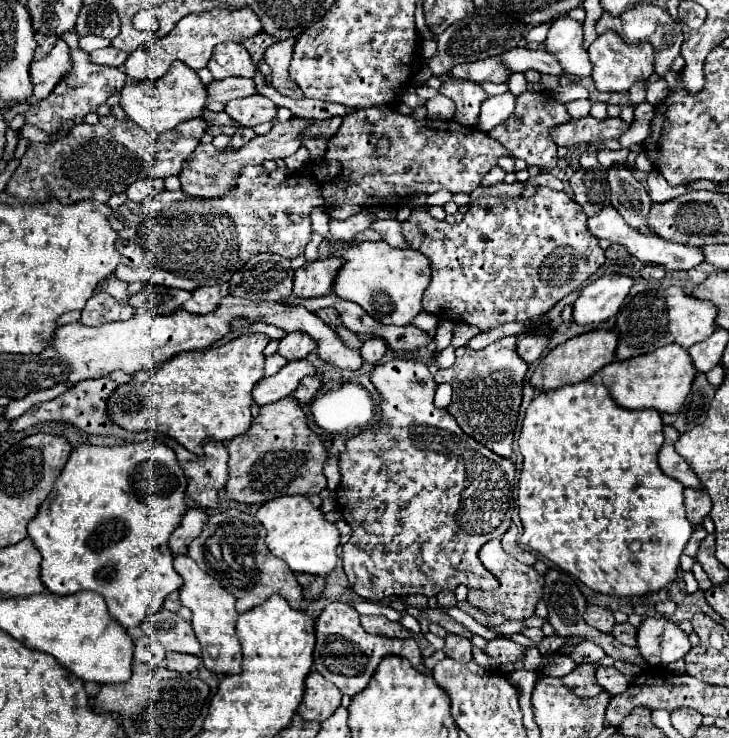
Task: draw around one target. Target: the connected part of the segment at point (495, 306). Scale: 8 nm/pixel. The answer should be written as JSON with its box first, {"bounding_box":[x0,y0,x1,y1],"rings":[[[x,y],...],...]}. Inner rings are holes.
{"bounding_box":[402,187,604,331],"rings":[[[538,187],[534,197],[480,197],[460,223],[432,219],[422,207],[402,221],[402,233],[408,247],[422,251],[432,261],[432,279],[424,293],[424,311],[450,321],[462,321],[486,331],[510,321],[536,319],[548,313],[572,289],[580,287],[604,263],[604,249],[586,229],[584,211],[564,193],[550,187]]]}

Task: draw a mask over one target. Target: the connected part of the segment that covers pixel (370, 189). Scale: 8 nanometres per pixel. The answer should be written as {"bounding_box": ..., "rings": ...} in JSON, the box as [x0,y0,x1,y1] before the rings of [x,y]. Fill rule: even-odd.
{"bounding_box":[110,107,512,291],"rings":[[[370,107],[368,111],[354,109],[352,113],[342,117],[338,133],[328,141],[324,163],[310,163],[306,169],[286,177],[284,181],[272,179],[264,167],[244,167],[244,171],[240,171],[238,175],[234,191],[226,193],[224,197],[198,199],[188,197],[182,191],[162,191],[140,203],[126,201],[124,205],[120,205],[110,217],[110,225],[118,233],[116,249],[122,255],[114,277],[126,283],[142,281],[184,291],[194,291],[196,287],[204,287],[208,283],[224,283],[230,281],[232,273],[260,251],[272,251],[288,259],[302,255],[312,233],[308,215],[316,207],[352,203],[360,207],[382,205],[392,209],[396,207],[396,197],[404,201],[412,191],[428,195],[440,189],[448,189],[452,193],[470,193],[480,187],[482,177],[498,163],[500,157],[512,155],[504,145],[488,137],[488,133],[482,133],[476,127],[464,127],[454,119],[414,121],[410,115],[402,115],[390,107]],[[382,135],[390,139],[390,153],[376,157],[374,143]]]}

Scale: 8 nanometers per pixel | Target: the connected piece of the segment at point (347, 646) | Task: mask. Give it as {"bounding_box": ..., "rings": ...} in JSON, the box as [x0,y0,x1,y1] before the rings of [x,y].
{"bounding_box":[314,603,424,695],"rings":[[[328,603],[320,617],[316,619],[316,647],[314,647],[314,669],[322,673],[328,681],[332,681],[344,695],[356,695],[368,687],[372,675],[380,661],[388,655],[398,655],[410,661],[414,669],[418,669],[424,661],[418,643],[410,639],[388,639],[370,635],[360,625],[360,615],[354,607],[346,603]]]}

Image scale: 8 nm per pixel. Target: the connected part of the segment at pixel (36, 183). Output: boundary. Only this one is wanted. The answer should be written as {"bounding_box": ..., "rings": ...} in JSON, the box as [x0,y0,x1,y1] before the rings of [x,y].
{"bounding_box":[4,115,208,203],"rings":[[[112,115],[100,117],[100,123],[96,123],[96,125],[88,125],[88,123],[74,125],[72,131],[68,135],[60,137],[58,141],[30,143],[4,191],[20,201],[46,201],[48,195],[52,195],[52,197],[60,199],[62,203],[76,203],[76,201],[84,201],[84,199],[96,199],[100,203],[106,203],[112,195],[126,191],[132,183],[136,183],[140,179],[146,179],[146,177],[162,177],[164,179],[170,175],[178,175],[184,159],[200,143],[200,137],[204,135],[206,127],[208,127],[208,123],[204,123],[202,119],[190,119],[190,121],[180,123],[172,131],[148,133],[132,121],[118,121]]]}

